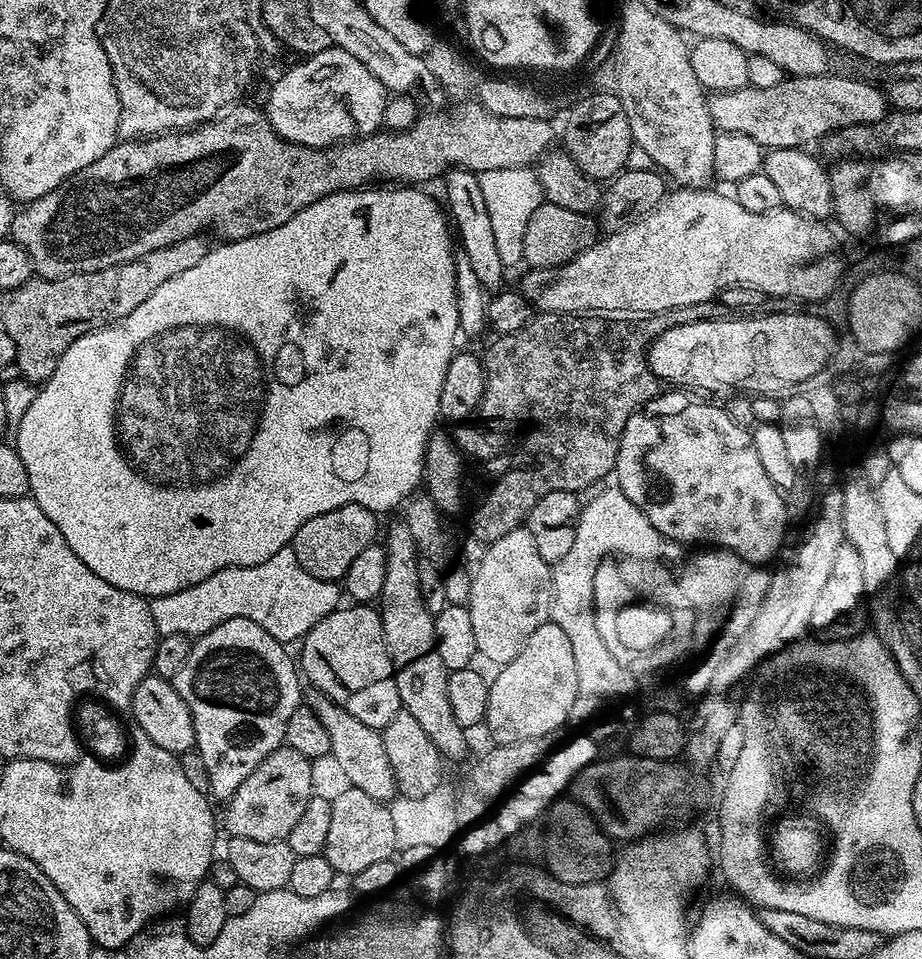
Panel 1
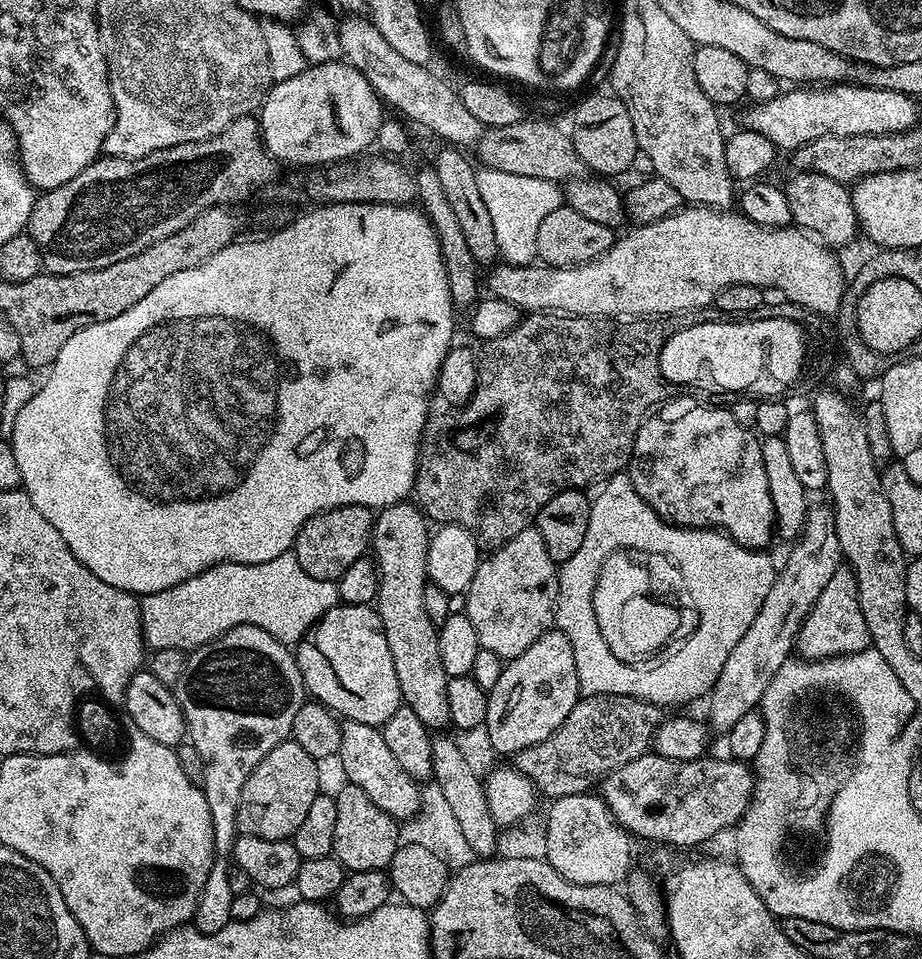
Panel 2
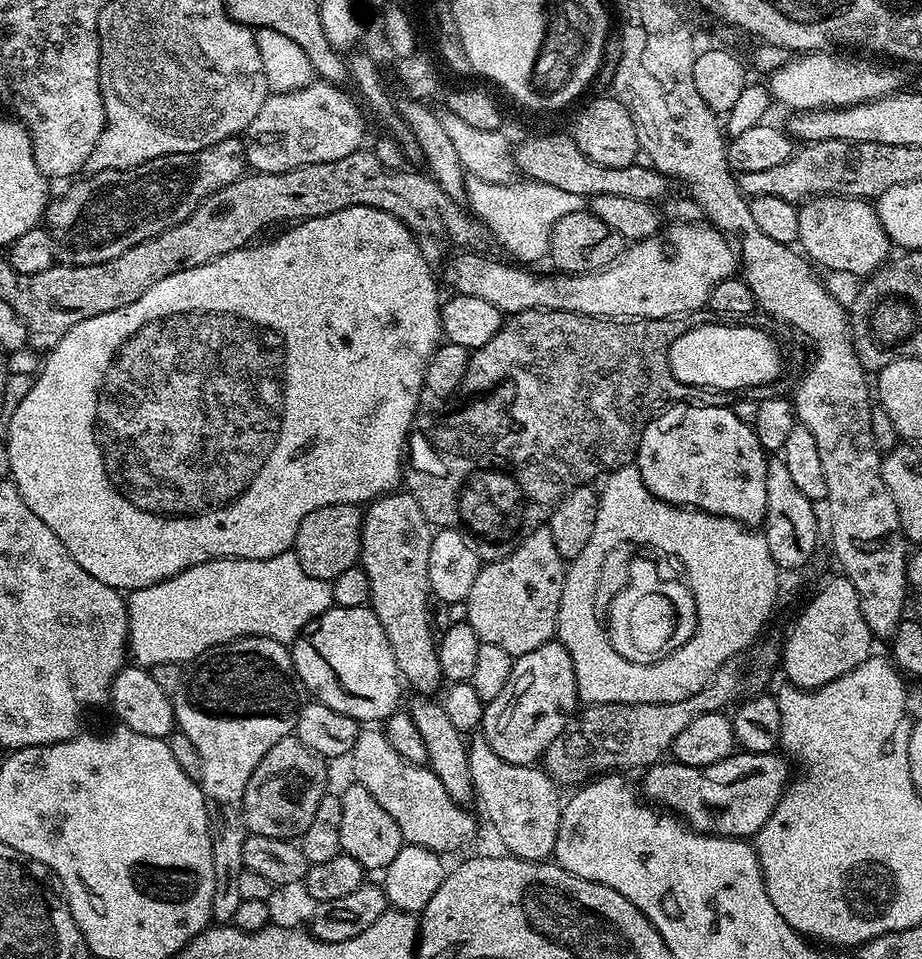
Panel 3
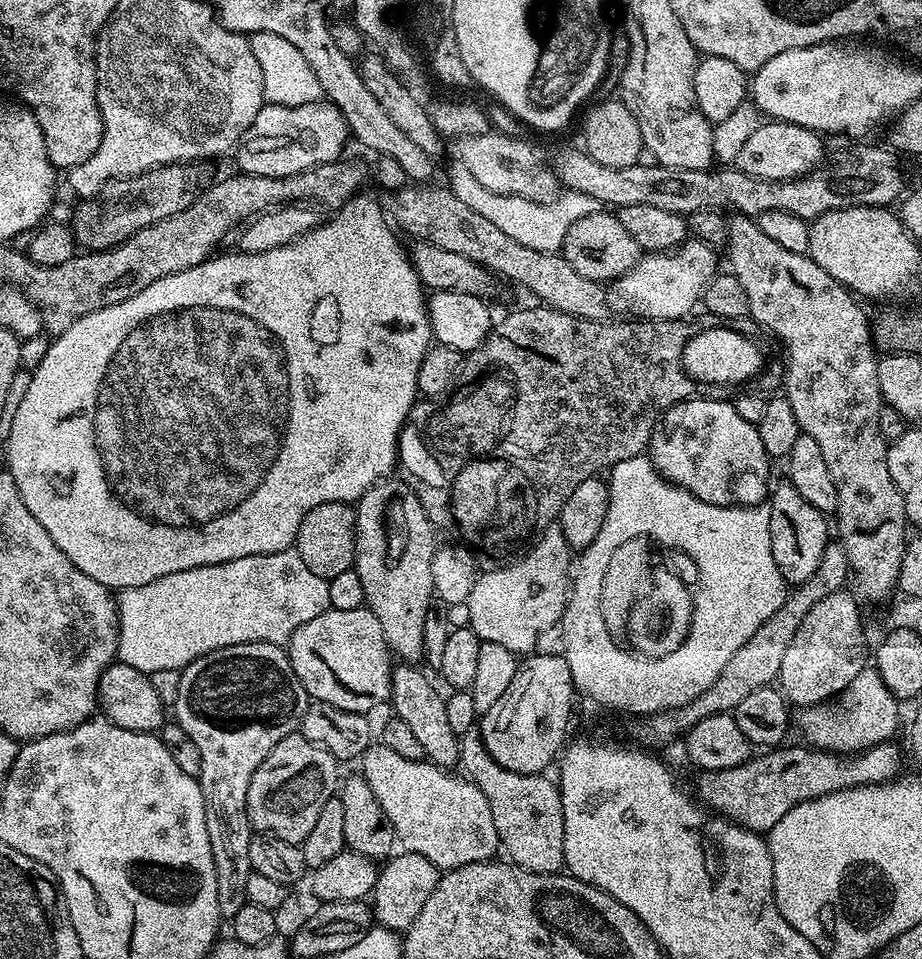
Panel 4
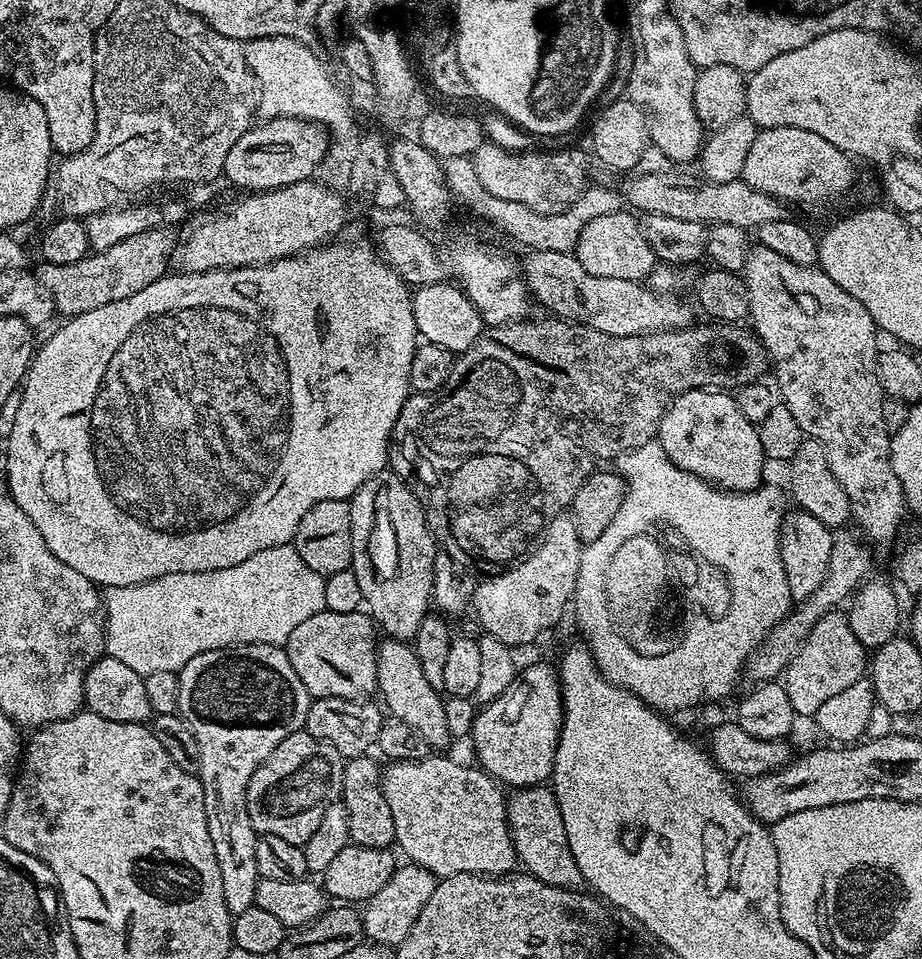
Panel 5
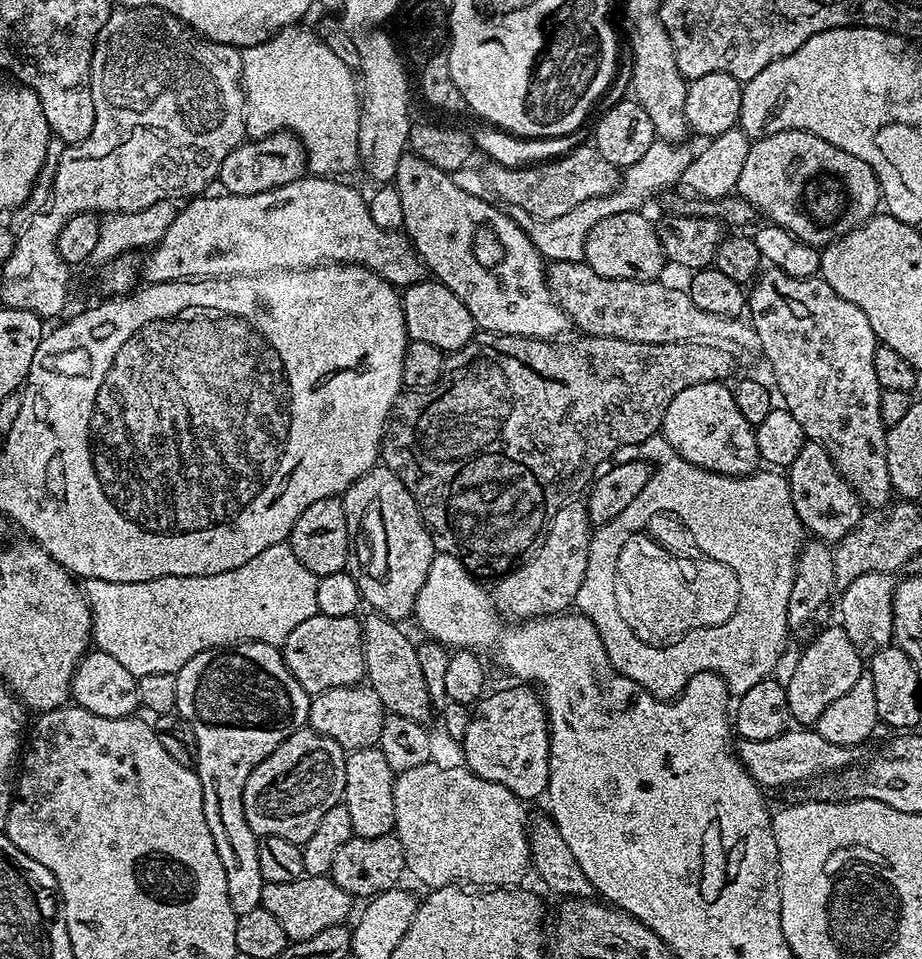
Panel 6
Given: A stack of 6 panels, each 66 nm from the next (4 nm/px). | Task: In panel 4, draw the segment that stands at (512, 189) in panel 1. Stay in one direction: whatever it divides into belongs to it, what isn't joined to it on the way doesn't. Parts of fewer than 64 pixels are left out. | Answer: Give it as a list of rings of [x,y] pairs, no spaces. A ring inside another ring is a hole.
[[[459,158],[452,160],[448,166],[446,182],[453,194],[469,206],[470,210],[476,210],[482,218],[489,219],[494,226],[498,227],[498,230],[514,239],[514,242],[519,242],[530,249],[542,250],[543,253],[557,253],[563,247],[566,231],[570,230],[570,226],[589,214],[601,211],[602,208],[597,199],[592,198],[590,194],[572,189],[567,189],[564,193],[557,195],[555,200],[549,203],[531,202],[529,199],[518,198],[516,195],[494,194],[478,184],[474,174]]]

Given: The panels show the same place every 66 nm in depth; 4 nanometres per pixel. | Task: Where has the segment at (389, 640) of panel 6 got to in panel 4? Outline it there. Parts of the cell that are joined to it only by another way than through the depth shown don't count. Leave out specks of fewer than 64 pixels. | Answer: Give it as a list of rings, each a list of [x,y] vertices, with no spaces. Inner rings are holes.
[[[400,662],[392,669],[392,695],[390,708],[393,708],[395,719],[406,722],[418,738],[424,751],[424,759],[439,768],[452,770],[460,764],[460,739],[454,734],[446,714],[446,699],[434,685],[428,681],[427,671],[419,672],[417,665],[412,662]]]

